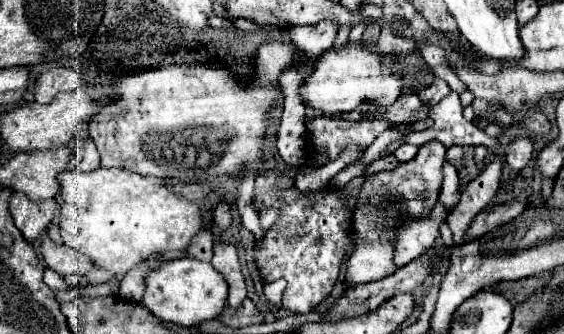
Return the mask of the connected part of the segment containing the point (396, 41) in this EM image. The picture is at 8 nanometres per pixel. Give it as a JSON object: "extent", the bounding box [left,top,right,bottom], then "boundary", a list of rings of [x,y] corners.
{"extent":[377,29,417,55],"boundary":[[[383,29],[379,43],[377,43],[377,49],[383,55],[407,55],[407,53],[413,53],[417,49],[417,45],[413,39],[397,37],[389,29]]]}

